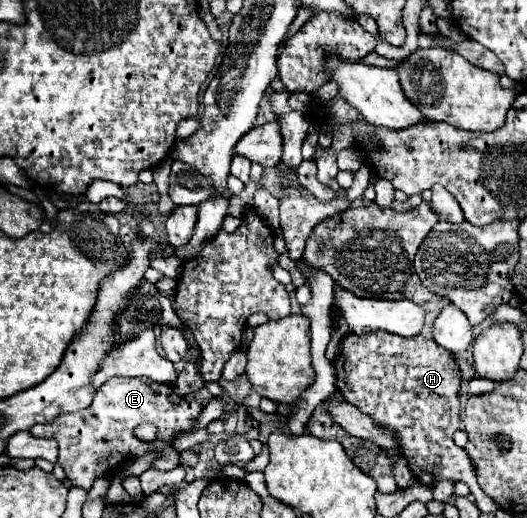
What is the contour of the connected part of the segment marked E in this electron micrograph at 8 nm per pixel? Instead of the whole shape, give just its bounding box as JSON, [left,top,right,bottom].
[30,377,202,491]

